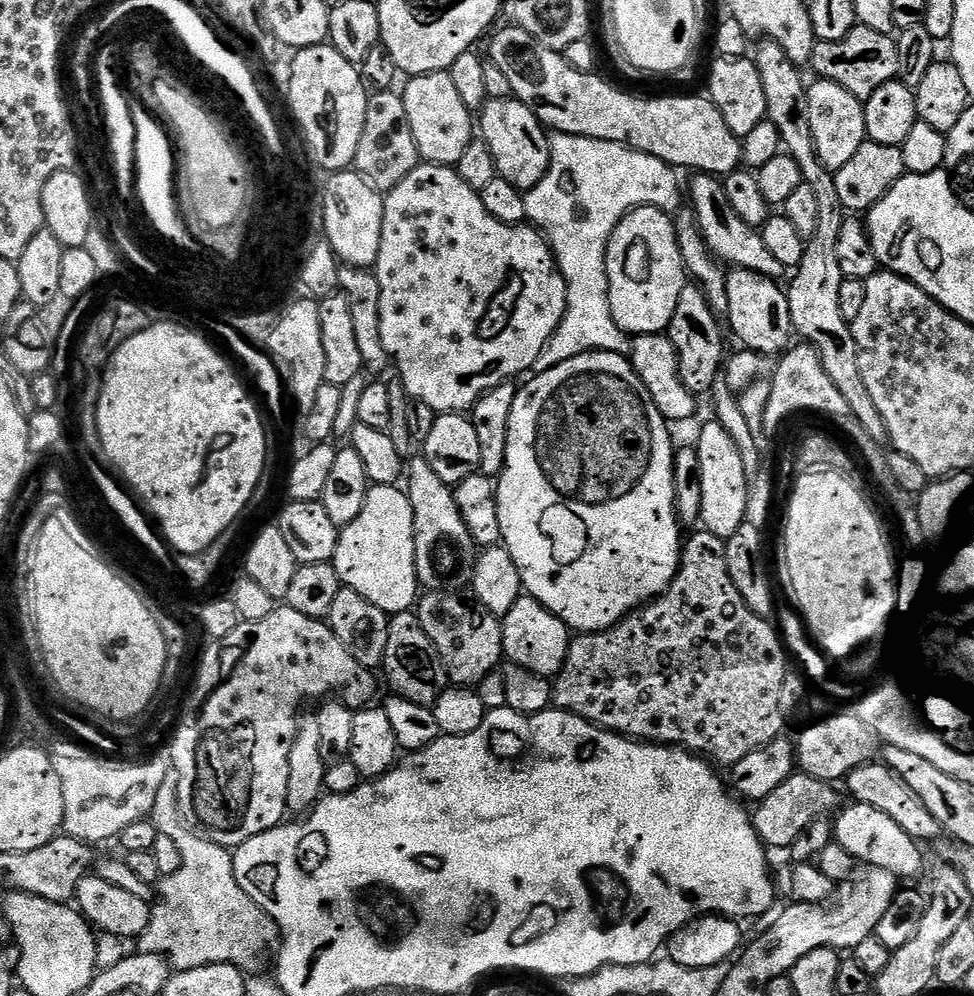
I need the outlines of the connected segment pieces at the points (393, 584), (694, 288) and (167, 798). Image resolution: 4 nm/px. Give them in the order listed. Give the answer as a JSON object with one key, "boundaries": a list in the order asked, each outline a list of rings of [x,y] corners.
{"boundaries":[[[[373,484],[369,487],[366,494],[366,502],[362,506],[362,514],[358,514],[358,518],[354,518],[354,522],[343,525],[340,528],[340,541],[336,547],[334,563],[336,565],[336,573],[340,579],[341,585],[350,590],[354,590],[358,594],[362,594],[362,598],[366,598],[366,602],[374,602],[374,606],[378,606],[382,611],[395,614],[398,612],[409,611],[417,603],[418,600],[418,581],[416,578],[416,547],[414,546],[414,506],[410,506],[410,498],[407,491],[403,487],[393,486],[391,484]]],[[[692,282],[685,283],[682,294],[678,294],[678,306],[674,309],[674,318],[670,318],[666,334],[678,354],[682,386],[693,394],[711,393],[714,382],[721,379],[726,364],[723,331],[721,317],[712,309],[704,289]]],[[[168,771],[166,778],[162,778],[162,786],[158,786],[158,798],[154,798],[154,806],[150,813],[150,819],[157,833],[161,836],[169,836],[174,838],[175,845],[182,854],[182,866],[178,866],[178,870],[174,874],[163,877],[158,885],[158,903],[155,905],[152,921],[148,923],[148,929],[138,938],[138,951],[142,954],[158,954],[168,961],[169,965],[177,972],[185,972],[186,970],[194,970],[198,966],[210,966],[211,964],[232,964],[235,968],[240,969],[245,974],[251,972],[260,972],[264,967],[269,967],[270,952],[268,956],[268,948],[275,949],[281,943],[282,933],[280,927],[274,922],[274,918],[270,918],[270,914],[266,914],[266,910],[262,910],[262,906],[258,906],[258,902],[254,902],[254,898],[250,898],[250,894],[246,894],[246,890],[242,890],[242,886],[238,886],[238,878],[234,874],[234,862],[232,861],[233,853],[229,849],[223,848],[221,844],[217,844],[215,840],[207,835],[201,834],[199,831],[191,832],[188,824],[184,821],[184,816],[180,813],[180,804],[182,805],[182,797],[178,790],[178,782],[176,781],[175,771]]]]}

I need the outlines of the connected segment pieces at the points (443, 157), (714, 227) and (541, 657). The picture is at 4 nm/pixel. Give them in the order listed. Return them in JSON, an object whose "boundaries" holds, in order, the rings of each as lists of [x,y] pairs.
{"boundaries":[[[[451,71],[414,76],[407,83],[402,88],[406,118],[410,118],[410,130],[414,134],[421,161],[455,166],[474,138],[474,116],[458,95]]],[[[696,174],[691,178],[693,179],[692,185],[689,188],[687,185],[686,188],[687,195],[688,192],[692,195],[693,210],[691,211],[694,213],[696,225],[700,228],[700,233],[704,235],[704,241],[708,243],[708,249],[713,256],[725,265],[749,268],[751,272],[758,272],[774,281],[783,281],[786,269],[782,266],[782,262],[778,262],[770,255],[770,249],[760,237],[760,229],[752,228],[746,222],[742,222],[742,217],[734,210],[734,206],[730,206],[730,198],[726,198],[723,179],[707,174]]],[[[521,595],[520,600],[514,602],[514,606],[502,617],[502,627],[504,656],[511,663],[522,666],[539,676],[552,678],[566,662],[570,629],[549,608],[542,607],[533,596]]]]}

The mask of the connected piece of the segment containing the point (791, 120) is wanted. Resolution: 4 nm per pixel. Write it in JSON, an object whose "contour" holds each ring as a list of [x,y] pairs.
{"contour":[[[764,38],[757,44],[760,45],[756,48],[754,59],[758,66],[758,74],[762,77],[762,87],[766,94],[767,119],[774,122],[774,126],[777,127],[780,135],[783,151],[792,156],[794,162],[798,162],[798,170],[802,170],[804,183],[810,186],[810,190],[814,190],[818,201],[818,226],[814,226],[814,234],[807,237],[802,262],[791,273],[792,285],[787,285],[786,288],[792,327],[795,335],[801,341],[811,344],[822,358],[823,368],[830,374],[831,381],[834,382],[839,393],[842,394],[842,398],[845,398],[847,405],[850,406],[851,417],[855,420],[855,423],[862,425],[870,438],[874,439],[874,442],[884,446],[888,444],[888,431],[878,408],[871,401],[870,394],[867,393],[865,382],[862,381],[861,371],[858,369],[857,342],[854,340],[850,325],[842,318],[842,309],[838,306],[838,289],[845,280],[842,274],[842,266],[838,262],[838,234],[842,230],[842,222],[846,219],[846,213],[842,202],[838,198],[838,189],[834,186],[836,178],[833,169],[826,167],[818,158],[818,150],[814,146],[814,134],[810,134],[808,84],[806,79],[804,80],[803,74],[800,73],[803,71],[793,62],[790,54],[786,54],[786,50],[782,50],[782,46],[778,46],[778,42]]]}

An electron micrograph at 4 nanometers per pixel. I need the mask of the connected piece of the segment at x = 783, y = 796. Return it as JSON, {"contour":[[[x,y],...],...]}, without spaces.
{"contour":[[[793,774],[786,778],[786,782],[782,782],[782,786],[774,790],[774,794],[759,801],[755,805],[756,812],[754,808],[751,813],[752,825],[756,827],[756,834],[761,842],[769,849],[791,849],[794,838],[798,838],[798,834],[802,834],[802,830],[806,830],[810,822],[831,817],[837,811],[836,792],[832,788],[835,787],[831,783],[803,774]]]}

